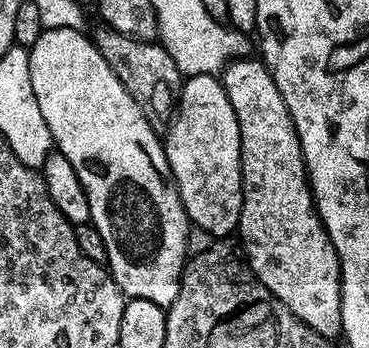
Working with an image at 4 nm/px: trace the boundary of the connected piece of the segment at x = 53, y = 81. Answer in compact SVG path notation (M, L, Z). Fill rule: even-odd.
M74 26L69 29L45 29L41 33L41 37L37 37L35 44L29 48L29 81L33 85L33 93L37 97L41 117L45 117L45 125L49 125L49 133L54 146L65 157L69 157L69 165L73 165L73 169L77 169L77 177L89 197L90 223L102 230L105 249L107 250L106 266L114 277L115 284L118 285L120 291L129 292L130 298L153 301L153 305L161 305L164 309L170 307L171 302L175 300L179 292L179 278L183 275L185 260L188 258L187 232L189 230L189 220L183 208L179 190L175 188L175 178L171 176L171 170L167 164L167 154L163 152L164 140L160 136L159 139L155 136L158 135L156 128L149 125L149 121L141 113L137 101L133 101L133 97L129 97L125 85L121 85L121 81L113 73L113 69L109 69L105 57L101 57L101 53L95 47L94 42L88 36L86 39Z

